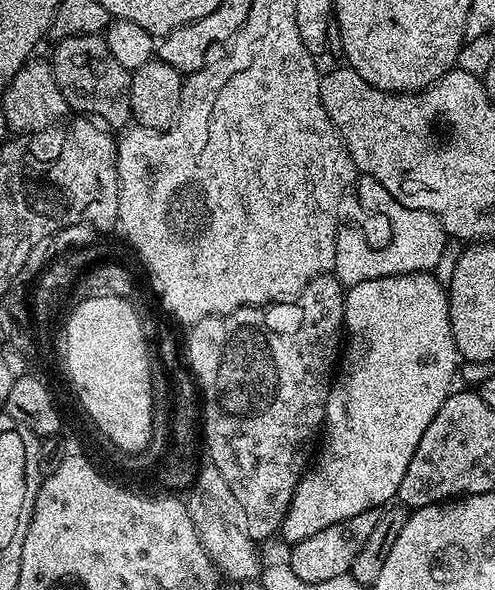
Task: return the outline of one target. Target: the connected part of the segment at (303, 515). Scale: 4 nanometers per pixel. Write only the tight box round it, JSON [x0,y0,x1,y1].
[279,271,458,545]

